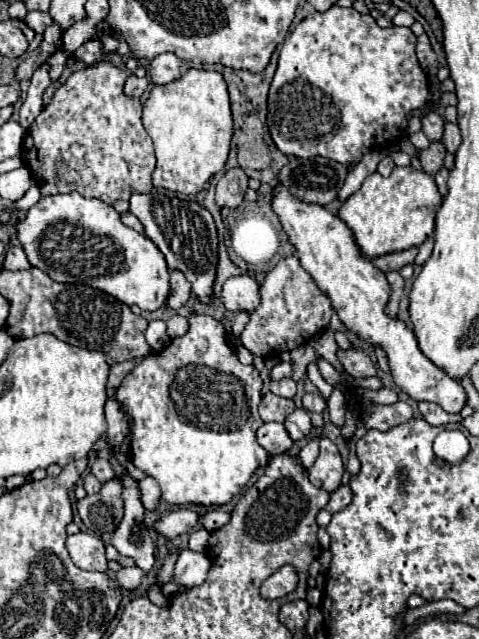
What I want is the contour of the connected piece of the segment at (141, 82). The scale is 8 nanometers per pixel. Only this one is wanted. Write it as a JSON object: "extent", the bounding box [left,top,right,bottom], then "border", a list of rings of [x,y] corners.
{"extent":[123,75,147,97],"border":[[[129,75],[127,77],[127,81],[125,81],[125,87],[123,87],[123,91],[125,91],[125,95],[127,97],[141,97],[143,95],[143,91],[147,89],[147,79],[145,77],[135,77],[135,75]]]}

